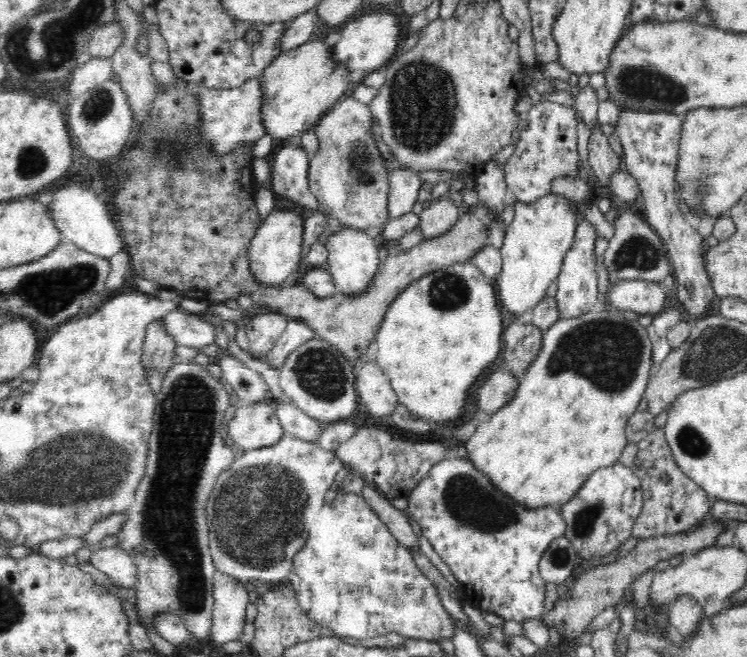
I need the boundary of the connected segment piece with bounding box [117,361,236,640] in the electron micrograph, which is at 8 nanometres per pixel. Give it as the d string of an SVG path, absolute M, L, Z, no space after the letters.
M176 361L164 374L162 390L156 394L156 416L149 438L145 475L135 490L134 504L126 510L126 522L117 534L117 546L130 554L138 572L136 612L144 628L154 626L154 616L172 613L181 619L194 639L211 634L215 568L209 546L206 501L221 472L228 470L236 456L224 444L224 412L232 398L226 384L214 379L202 365Z

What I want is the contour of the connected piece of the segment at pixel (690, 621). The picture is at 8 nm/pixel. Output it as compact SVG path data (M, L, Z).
M680 595L673 601L667 606L669 623L682 635L693 635L694 628L704 616L702 608L690 595Z

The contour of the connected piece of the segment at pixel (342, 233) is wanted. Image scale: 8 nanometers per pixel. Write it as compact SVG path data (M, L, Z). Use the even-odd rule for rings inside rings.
M342 224L342 229L332 234L325 245L329 250L326 269L340 293L345 296L357 296L368 290L370 282L381 267L381 240L364 230Z

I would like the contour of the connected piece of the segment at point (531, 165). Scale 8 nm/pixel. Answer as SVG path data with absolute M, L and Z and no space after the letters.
M560 104L533 106L527 121L517 131L518 144L506 161L504 169L510 197L529 204L546 196L553 180L572 175L578 177L578 134L575 113Z

